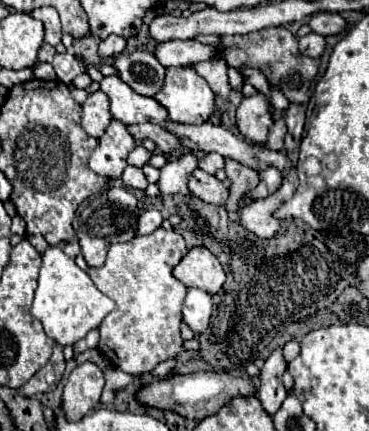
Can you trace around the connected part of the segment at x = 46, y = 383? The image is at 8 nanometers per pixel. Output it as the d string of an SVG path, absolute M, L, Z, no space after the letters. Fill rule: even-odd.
M54 345L54 353L50 357L50 361L26 383L22 385L18 391L26 397L34 397L34 395L42 395L48 391L54 391L56 385L60 383L62 375L66 369L66 359L64 359L64 347L62 345Z

